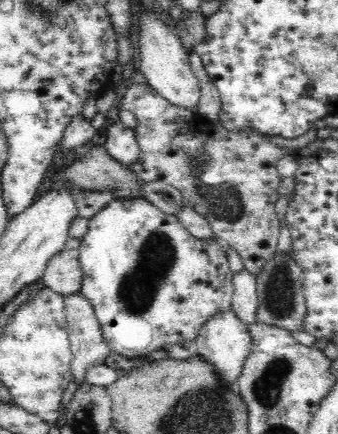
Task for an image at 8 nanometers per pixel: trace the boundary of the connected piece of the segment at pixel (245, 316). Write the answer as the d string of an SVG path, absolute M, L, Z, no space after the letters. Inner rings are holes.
M243 269L233 275L234 292L232 308L242 323L251 327L257 322L256 309L259 303L257 295L257 278L253 273Z

